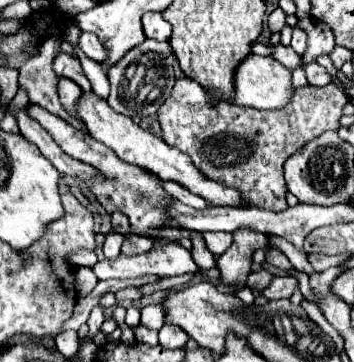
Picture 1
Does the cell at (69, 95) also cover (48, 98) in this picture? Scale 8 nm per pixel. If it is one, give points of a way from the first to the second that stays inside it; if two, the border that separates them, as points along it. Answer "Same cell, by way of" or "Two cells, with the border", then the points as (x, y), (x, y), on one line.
Two cells, with the border (60, 78), (58, 82), (58, 94), (61, 105), (64, 107), (66, 114), (70, 115), (70, 118), (76, 119), (81, 124), (83, 130)

